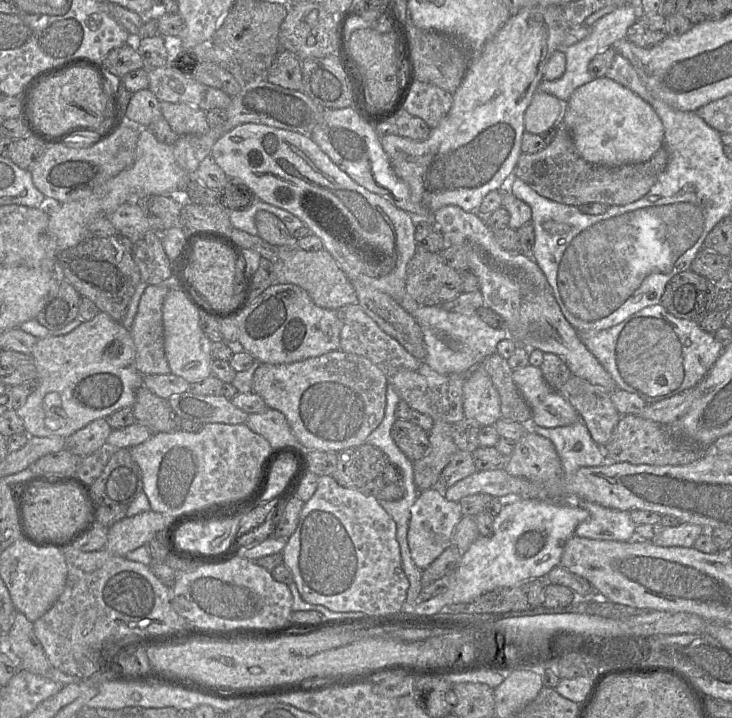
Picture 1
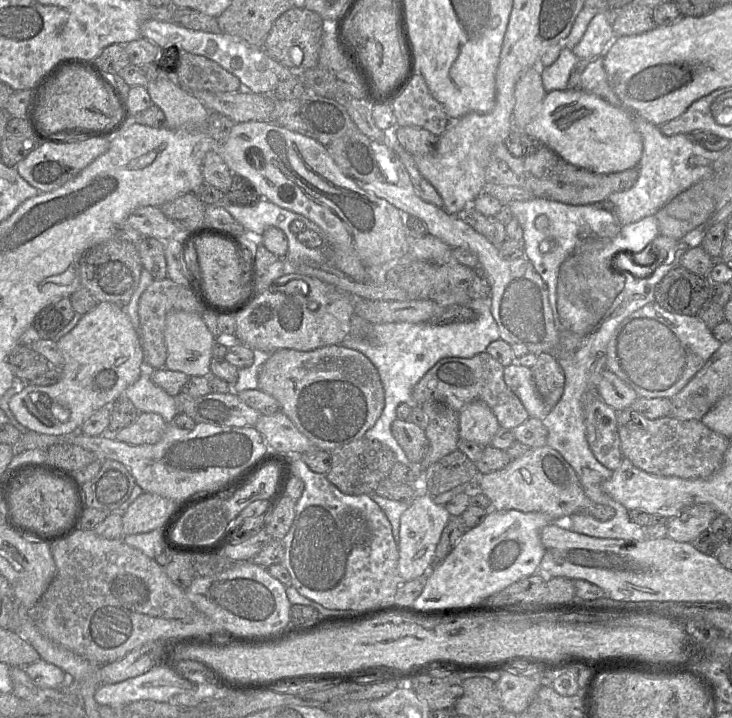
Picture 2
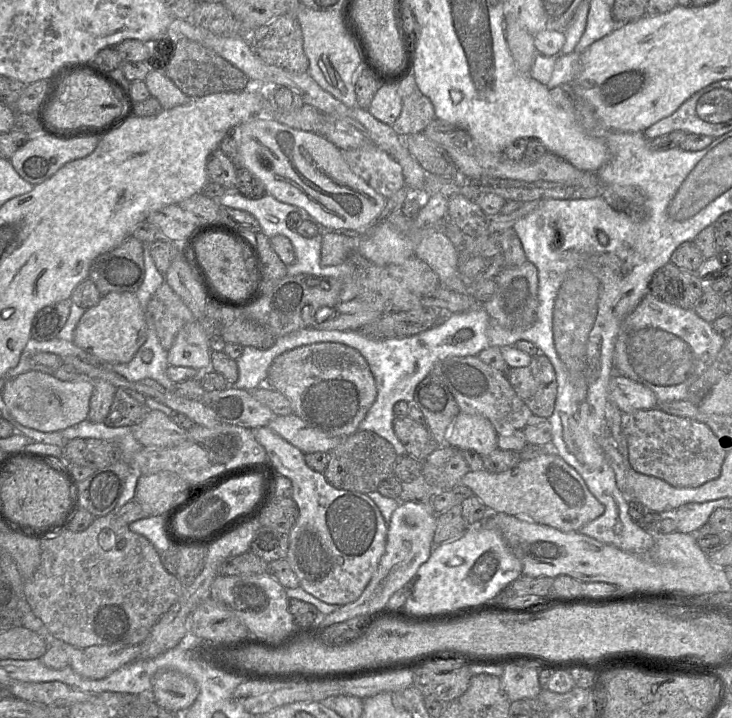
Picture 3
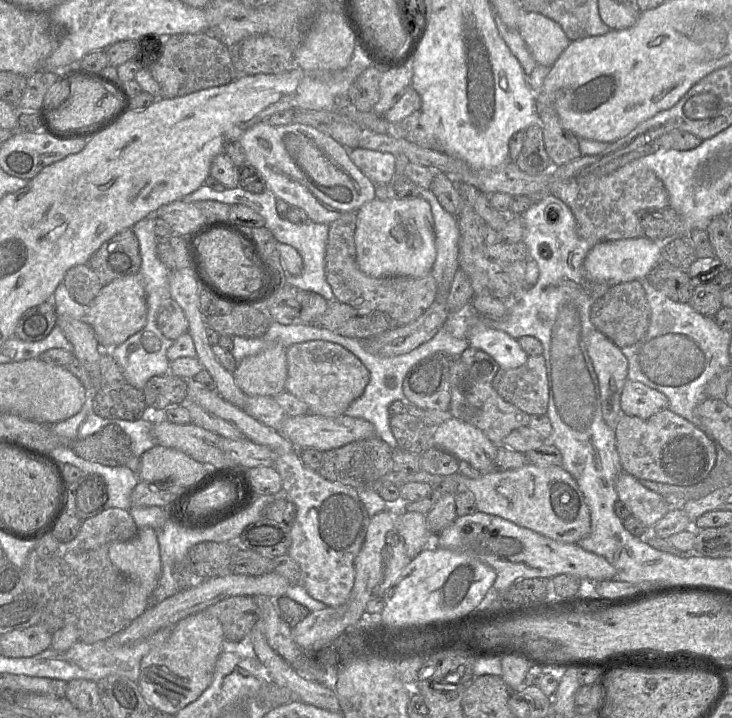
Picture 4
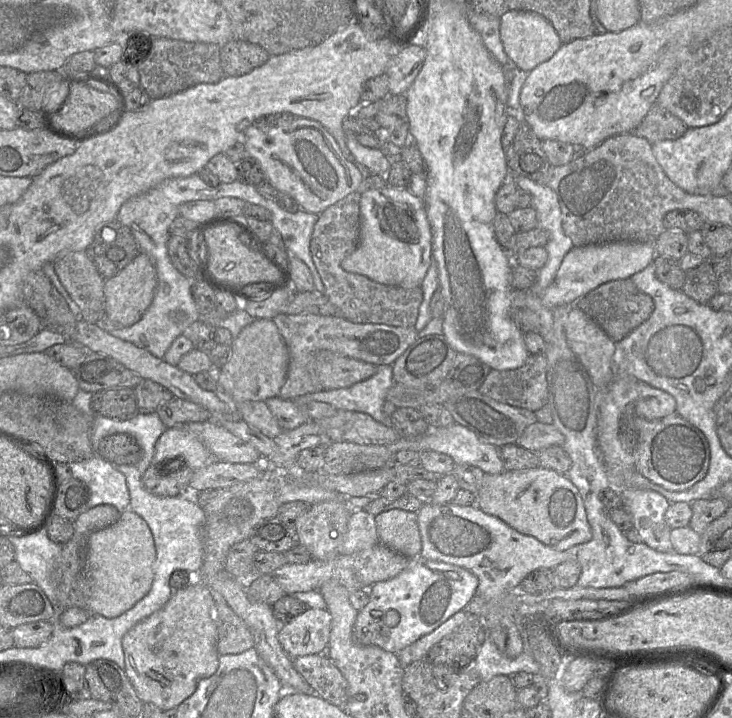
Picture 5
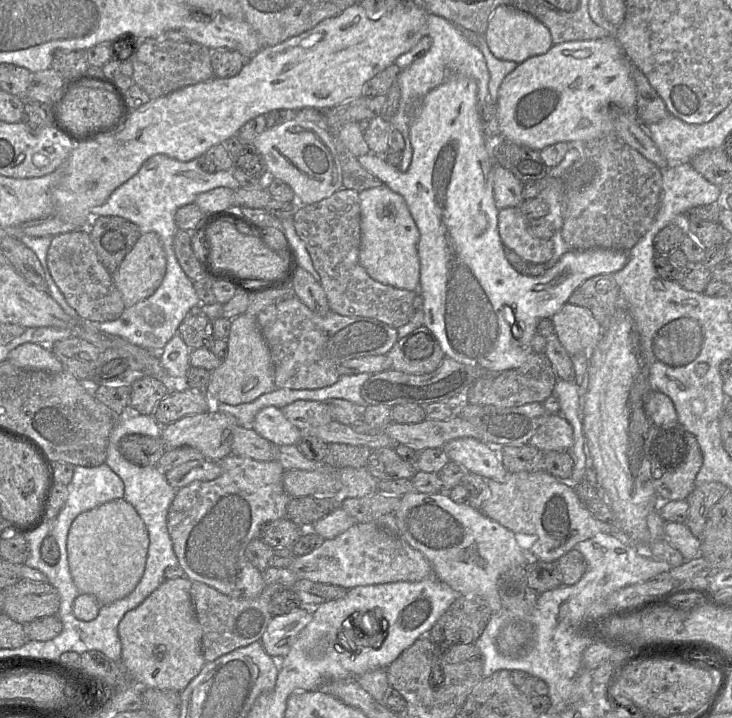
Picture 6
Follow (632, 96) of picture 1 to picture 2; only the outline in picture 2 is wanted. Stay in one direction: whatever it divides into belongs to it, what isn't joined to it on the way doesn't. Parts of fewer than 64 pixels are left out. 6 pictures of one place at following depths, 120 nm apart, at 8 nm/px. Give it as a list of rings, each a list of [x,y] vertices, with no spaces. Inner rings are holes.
[[[582,89],[553,90],[553,91],[547,92],[543,100],[541,110],[538,113],[538,115],[530,123],[528,123],[523,130],[513,129],[513,131],[521,131],[527,134],[528,136],[530,136],[531,138],[537,138],[541,140],[546,147],[553,150],[558,156],[560,156],[566,162],[578,168],[586,169],[590,172],[599,173],[599,174],[616,173],[616,172],[626,171],[632,168],[637,168],[643,153],[643,140],[639,132],[635,129],[634,116],[623,107],[614,106],[608,101],[606,101],[605,99],[603,99],[602,97],[596,94],[584,91]]]

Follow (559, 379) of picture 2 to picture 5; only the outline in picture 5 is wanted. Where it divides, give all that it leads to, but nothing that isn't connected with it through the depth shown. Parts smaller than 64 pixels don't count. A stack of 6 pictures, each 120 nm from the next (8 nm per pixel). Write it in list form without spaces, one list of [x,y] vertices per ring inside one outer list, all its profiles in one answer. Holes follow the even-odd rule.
[[[529,355],[525,364],[517,369],[492,369],[478,391],[501,403],[514,407],[525,408],[533,412],[548,404],[548,362],[545,355]]]

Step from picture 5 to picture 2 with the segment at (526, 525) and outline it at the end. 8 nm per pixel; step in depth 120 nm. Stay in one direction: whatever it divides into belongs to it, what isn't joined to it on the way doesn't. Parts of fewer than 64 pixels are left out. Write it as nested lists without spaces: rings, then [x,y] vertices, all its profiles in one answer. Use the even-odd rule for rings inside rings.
[[[548,445],[530,448],[524,455],[513,459],[505,468],[490,474],[478,475],[476,484],[486,495],[494,510],[541,512],[553,520],[586,514],[599,521],[614,516],[614,510],[591,501],[583,491],[577,474],[563,456]]]

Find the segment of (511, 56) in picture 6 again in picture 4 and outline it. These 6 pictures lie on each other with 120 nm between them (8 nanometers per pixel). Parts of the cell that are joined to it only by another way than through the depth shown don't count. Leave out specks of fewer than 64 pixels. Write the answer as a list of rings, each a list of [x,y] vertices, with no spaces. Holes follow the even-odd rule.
[[[524,9],[518,31],[538,65],[551,67],[570,44],[559,24],[537,12]]]

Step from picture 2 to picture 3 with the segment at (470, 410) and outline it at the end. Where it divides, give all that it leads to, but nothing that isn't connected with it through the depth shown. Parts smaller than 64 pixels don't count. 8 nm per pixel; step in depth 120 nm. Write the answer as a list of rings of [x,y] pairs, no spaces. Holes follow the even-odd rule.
[[[459,413],[447,433],[446,444],[461,451],[473,450],[484,457],[498,448],[498,434],[488,419]]]

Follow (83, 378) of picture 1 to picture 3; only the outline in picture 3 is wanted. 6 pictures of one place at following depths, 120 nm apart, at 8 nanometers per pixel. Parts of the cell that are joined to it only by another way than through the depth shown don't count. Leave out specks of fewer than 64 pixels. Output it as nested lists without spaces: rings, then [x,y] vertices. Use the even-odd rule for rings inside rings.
[[[110,292],[102,296],[95,306],[85,309],[73,332],[72,341],[76,346],[89,352],[99,363],[117,364],[131,361],[145,343],[146,337],[145,313],[141,309],[136,294],[132,292]],[[29,370],[7,381],[2,395],[8,410],[21,425],[41,432],[54,432],[87,419],[92,392],[90,379],[62,381],[52,374]]]

